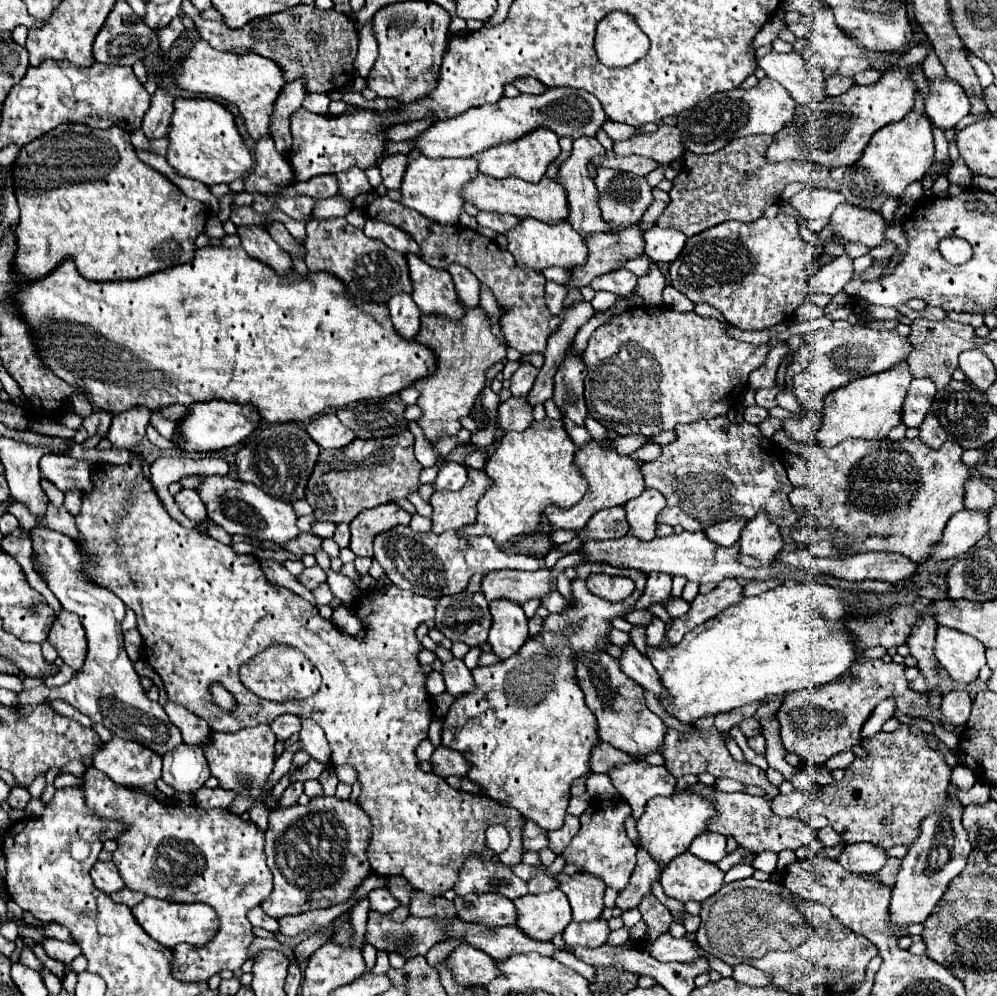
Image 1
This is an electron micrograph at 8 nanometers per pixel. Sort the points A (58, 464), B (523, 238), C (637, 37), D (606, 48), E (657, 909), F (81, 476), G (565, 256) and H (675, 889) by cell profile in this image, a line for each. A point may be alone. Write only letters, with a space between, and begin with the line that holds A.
A F
B G
C D
E
H

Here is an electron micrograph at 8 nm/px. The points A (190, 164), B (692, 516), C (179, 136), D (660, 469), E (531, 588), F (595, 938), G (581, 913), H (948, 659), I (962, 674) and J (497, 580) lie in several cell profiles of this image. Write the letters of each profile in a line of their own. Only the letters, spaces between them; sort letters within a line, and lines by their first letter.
A C
B D
E J
F
G
H I

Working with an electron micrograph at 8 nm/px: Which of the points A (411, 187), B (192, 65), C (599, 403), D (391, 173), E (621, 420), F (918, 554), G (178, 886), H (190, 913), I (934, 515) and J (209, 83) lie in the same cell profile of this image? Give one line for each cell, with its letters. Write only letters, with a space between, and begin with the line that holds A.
A
B J
C E
D
F I
G
H

